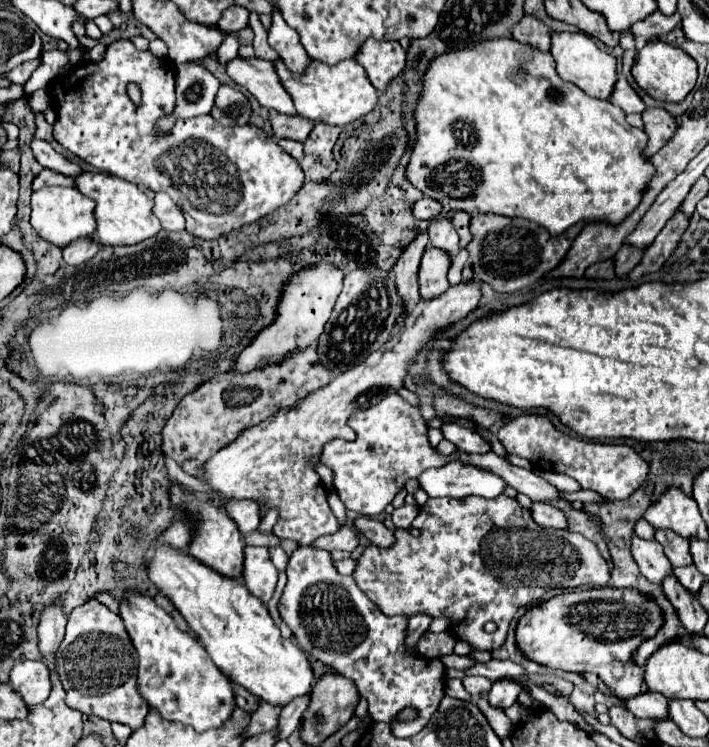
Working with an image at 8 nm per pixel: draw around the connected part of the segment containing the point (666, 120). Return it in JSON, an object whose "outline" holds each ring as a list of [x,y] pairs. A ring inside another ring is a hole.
{"outline":[[[645,109],[643,123],[645,123],[645,133],[649,137],[643,157],[651,157],[673,137],[677,121],[665,109]]]}

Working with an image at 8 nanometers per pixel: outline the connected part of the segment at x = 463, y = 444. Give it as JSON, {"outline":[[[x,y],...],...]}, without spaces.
{"outline":[[[445,423],[441,425],[441,433],[445,439],[449,439],[459,451],[465,451],[465,453],[487,453],[491,451],[491,447],[485,443],[483,437],[479,437],[477,433],[465,429],[465,427],[459,427],[455,423]]]}

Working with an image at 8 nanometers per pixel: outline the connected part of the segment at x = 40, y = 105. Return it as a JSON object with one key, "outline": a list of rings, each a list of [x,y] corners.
{"outline":[[[46,88],[38,89],[34,93],[26,96],[26,100],[35,113],[43,113],[48,108],[48,106],[51,106],[51,96],[48,95],[48,90]]]}

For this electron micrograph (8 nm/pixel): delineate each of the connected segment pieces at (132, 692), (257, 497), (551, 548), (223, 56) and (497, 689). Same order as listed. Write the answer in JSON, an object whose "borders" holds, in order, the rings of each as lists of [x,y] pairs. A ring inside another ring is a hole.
{"borders":[[[[87,599],[69,613],[65,639],[55,651],[55,671],[67,693],[67,705],[71,709],[107,721],[117,721],[131,729],[139,729],[139,725],[143,725],[149,707],[137,687],[137,651],[121,617],[99,601]]],[[[461,281],[433,299],[419,299],[407,315],[407,325],[381,349],[373,351],[353,369],[339,373],[323,389],[317,389],[297,401],[297,405],[281,409],[267,421],[247,429],[247,433],[239,435],[231,445],[207,461],[205,475],[199,479],[207,481],[223,497],[253,499],[257,503],[265,503],[267,509],[279,507],[279,521],[273,527],[273,535],[281,539],[285,537],[297,541],[299,545],[311,545],[315,537],[339,531],[339,523],[327,505],[323,483],[311,467],[311,463],[319,463],[319,449],[323,449],[331,437],[355,437],[355,431],[347,429],[347,417],[379,403],[389,393],[395,393],[403,385],[407,367],[425,341],[471,313],[479,299],[481,285],[475,281]]],[[[499,495],[495,499],[429,499],[419,507],[413,527],[421,531],[419,537],[413,537],[405,529],[395,529],[395,543],[391,547],[367,545],[361,557],[357,557],[353,579],[385,615],[413,617],[421,613],[431,619],[447,617],[449,633],[469,643],[473,649],[499,649],[507,639],[507,629],[515,613],[529,603],[539,603],[553,589],[605,587],[609,583],[609,565],[589,539],[579,533],[537,525],[531,511],[523,509],[517,499],[507,495]],[[487,623],[493,623],[493,631],[485,629]]],[[[231,33],[225,41],[223,41],[223,45],[217,49],[217,55],[219,55],[219,61],[225,65],[227,61],[231,61],[233,57],[237,57],[237,51],[239,51],[239,39]]],[[[499,679],[493,683],[487,699],[491,705],[495,707],[501,707],[501,709],[507,709],[509,705],[513,705],[517,701],[517,695],[523,691],[523,687],[513,681],[513,679]]]]}

